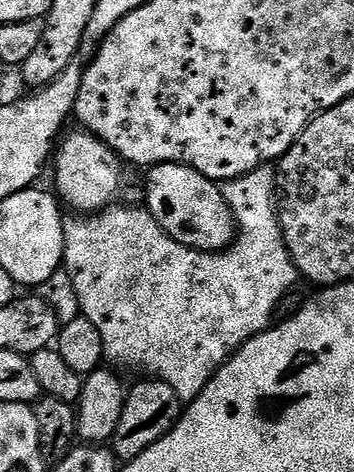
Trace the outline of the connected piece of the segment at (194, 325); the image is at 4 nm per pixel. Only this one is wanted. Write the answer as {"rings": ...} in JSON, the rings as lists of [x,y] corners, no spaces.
{"rings":[[[262,165],[234,181],[221,182],[220,188],[234,212],[238,232],[233,245],[221,253],[202,253],[180,244],[167,235],[145,207],[129,209],[122,205],[119,209],[107,207],[90,216],[74,215],[64,227],[64,268],[76,289],[81,316],[93,323],[96,331],[100,331],[100,339],[104,339],[105,360],[111,366],[127,365],[139,369],[142,375],[168,383],[183,403],[197,399],[218,368],[244,342],[270,328],[278,304],[300,281],[278,222],[275,166]]]}

